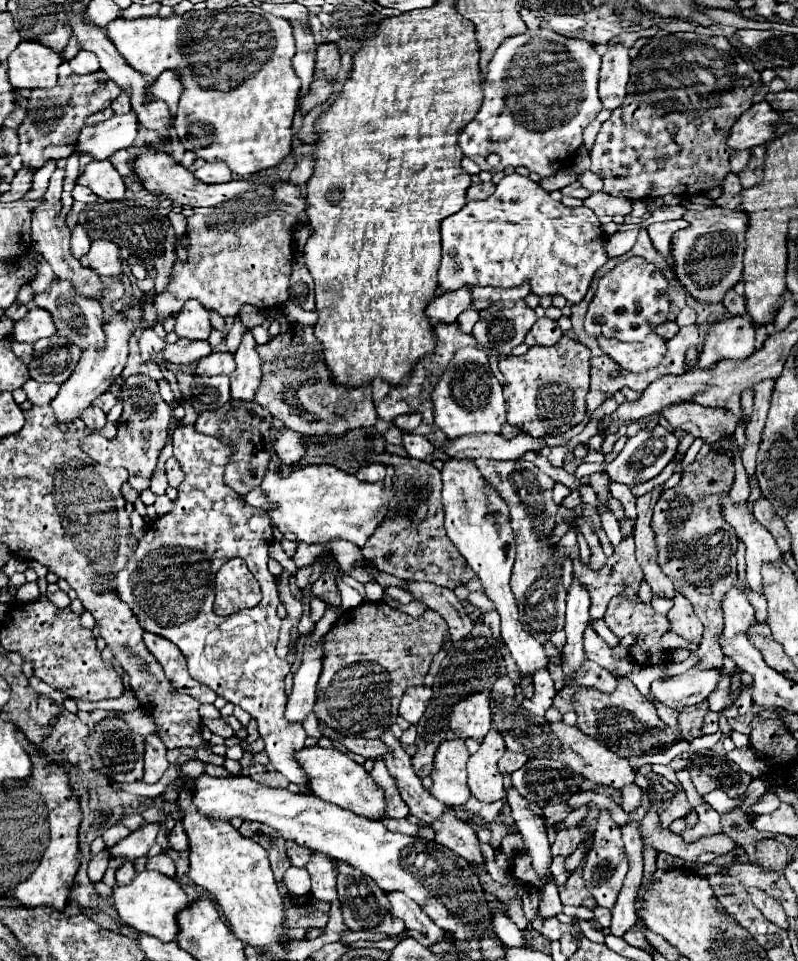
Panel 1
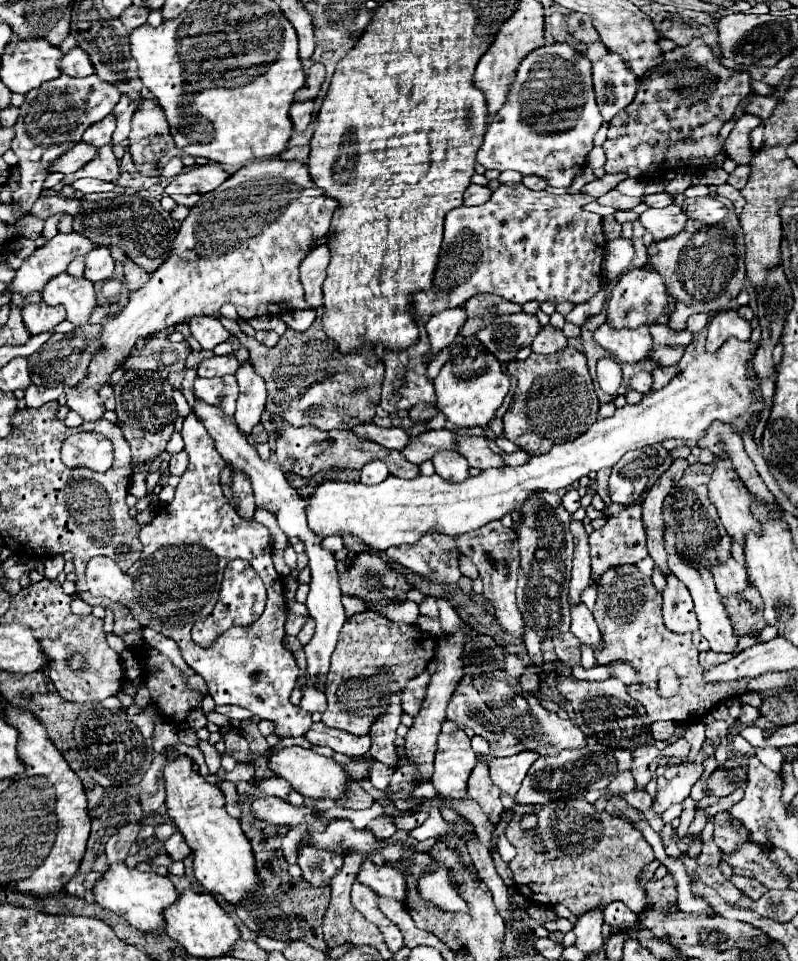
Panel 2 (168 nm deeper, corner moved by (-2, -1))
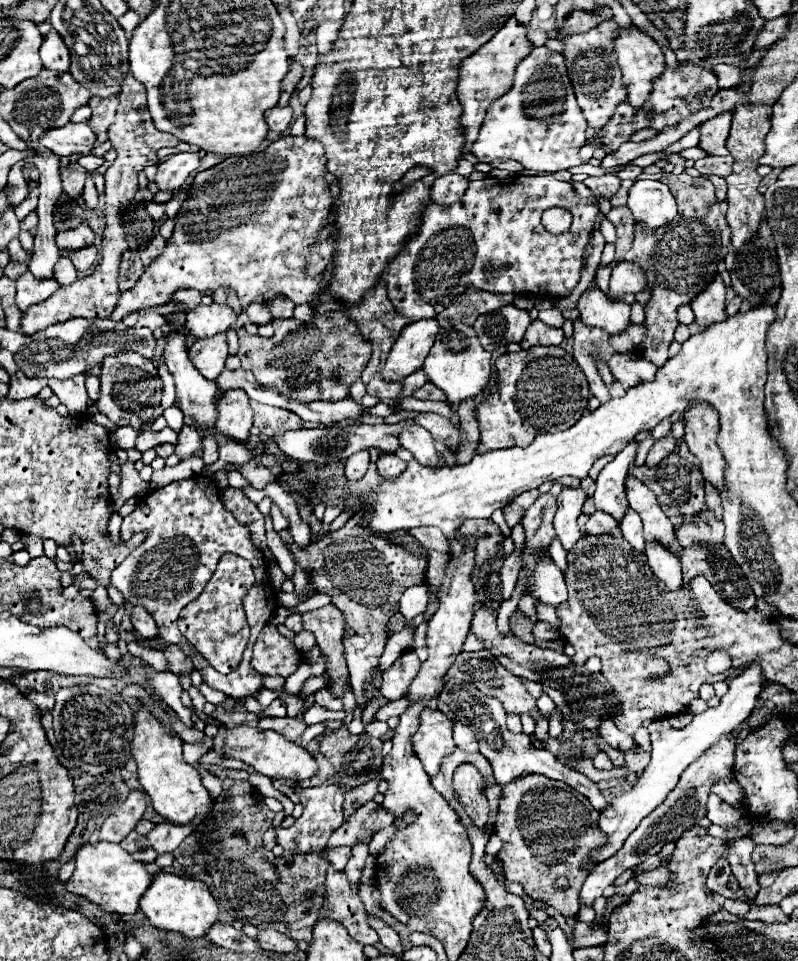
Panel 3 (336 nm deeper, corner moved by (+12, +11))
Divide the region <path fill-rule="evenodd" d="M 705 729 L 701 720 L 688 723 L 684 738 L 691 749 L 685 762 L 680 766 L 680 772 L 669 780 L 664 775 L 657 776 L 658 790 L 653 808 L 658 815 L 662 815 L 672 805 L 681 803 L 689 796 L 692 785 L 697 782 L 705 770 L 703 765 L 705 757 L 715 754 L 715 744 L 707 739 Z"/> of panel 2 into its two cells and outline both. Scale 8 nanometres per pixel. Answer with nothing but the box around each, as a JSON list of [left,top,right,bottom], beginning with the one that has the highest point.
[[683,720,707,765],[653,739,715,815]]

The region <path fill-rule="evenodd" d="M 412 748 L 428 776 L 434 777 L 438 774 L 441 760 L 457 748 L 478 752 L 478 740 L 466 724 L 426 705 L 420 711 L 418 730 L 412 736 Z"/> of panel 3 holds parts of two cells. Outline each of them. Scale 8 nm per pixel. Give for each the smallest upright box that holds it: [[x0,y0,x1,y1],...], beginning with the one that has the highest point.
[[412,705,457,777],[453,718,478,752]]

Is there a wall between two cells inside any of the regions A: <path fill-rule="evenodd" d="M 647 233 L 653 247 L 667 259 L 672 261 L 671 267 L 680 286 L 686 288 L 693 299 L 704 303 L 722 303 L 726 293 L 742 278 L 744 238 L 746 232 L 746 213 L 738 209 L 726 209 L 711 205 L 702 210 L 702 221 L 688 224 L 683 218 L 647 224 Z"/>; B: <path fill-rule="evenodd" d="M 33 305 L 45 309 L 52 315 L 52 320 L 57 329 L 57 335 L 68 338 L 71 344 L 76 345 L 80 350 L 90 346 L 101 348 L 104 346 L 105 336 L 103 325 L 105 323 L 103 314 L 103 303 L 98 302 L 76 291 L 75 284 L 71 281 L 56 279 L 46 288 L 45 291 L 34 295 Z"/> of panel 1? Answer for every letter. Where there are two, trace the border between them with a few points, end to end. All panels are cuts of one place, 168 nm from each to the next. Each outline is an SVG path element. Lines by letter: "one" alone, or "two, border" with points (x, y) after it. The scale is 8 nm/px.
A: two, border (688, 226), (680, 228), (671, 237), (670, 258)
B: one

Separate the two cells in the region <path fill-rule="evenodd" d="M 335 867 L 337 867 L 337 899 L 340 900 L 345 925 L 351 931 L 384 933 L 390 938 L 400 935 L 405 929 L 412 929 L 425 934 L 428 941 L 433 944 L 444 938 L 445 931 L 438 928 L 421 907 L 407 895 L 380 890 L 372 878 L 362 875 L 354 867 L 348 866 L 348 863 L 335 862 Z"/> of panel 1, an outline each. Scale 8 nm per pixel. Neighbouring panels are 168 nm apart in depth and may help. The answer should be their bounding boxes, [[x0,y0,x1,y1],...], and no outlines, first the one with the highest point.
[[335,862,405,937],[386,892,445,944]]

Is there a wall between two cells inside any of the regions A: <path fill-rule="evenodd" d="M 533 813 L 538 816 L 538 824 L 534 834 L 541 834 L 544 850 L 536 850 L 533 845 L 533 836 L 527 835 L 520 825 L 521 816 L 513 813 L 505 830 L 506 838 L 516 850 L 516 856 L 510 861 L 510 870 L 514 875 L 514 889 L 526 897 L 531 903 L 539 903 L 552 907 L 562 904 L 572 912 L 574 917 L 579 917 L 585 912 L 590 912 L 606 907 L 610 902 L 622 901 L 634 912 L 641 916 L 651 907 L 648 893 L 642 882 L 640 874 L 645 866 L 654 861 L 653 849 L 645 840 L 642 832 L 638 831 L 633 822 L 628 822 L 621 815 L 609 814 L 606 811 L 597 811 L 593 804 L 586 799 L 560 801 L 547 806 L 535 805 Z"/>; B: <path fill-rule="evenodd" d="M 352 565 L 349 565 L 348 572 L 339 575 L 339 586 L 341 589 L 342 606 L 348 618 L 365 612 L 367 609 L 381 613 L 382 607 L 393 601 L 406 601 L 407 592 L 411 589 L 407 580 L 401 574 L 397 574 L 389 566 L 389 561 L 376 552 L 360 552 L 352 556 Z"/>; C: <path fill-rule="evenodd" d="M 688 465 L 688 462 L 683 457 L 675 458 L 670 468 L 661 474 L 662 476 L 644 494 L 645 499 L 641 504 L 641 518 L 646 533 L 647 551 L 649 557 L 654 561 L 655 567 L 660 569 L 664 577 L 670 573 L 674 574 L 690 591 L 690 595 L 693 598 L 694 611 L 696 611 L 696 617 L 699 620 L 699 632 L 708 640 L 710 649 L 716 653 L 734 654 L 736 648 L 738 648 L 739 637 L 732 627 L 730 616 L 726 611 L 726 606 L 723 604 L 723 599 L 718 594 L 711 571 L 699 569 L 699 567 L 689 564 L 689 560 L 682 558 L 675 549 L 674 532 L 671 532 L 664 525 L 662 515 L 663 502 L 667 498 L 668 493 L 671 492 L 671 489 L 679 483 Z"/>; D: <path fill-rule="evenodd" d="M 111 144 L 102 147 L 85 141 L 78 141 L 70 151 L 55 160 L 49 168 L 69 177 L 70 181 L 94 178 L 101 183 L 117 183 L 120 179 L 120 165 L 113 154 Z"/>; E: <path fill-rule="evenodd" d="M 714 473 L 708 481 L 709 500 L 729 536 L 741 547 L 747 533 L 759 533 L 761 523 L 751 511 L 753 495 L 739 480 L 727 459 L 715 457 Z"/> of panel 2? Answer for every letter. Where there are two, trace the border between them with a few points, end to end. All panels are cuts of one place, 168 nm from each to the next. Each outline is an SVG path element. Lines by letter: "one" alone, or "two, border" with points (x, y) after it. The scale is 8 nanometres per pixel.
A: one
B: two, border (343, 594), (356, 595), (367, 607)
C: two, border (666, 528), (664, 531), (664, 548), (666, 563), (671, 572)
D: two, border (99, 147), (97, 155), (69, 177)
E: one

